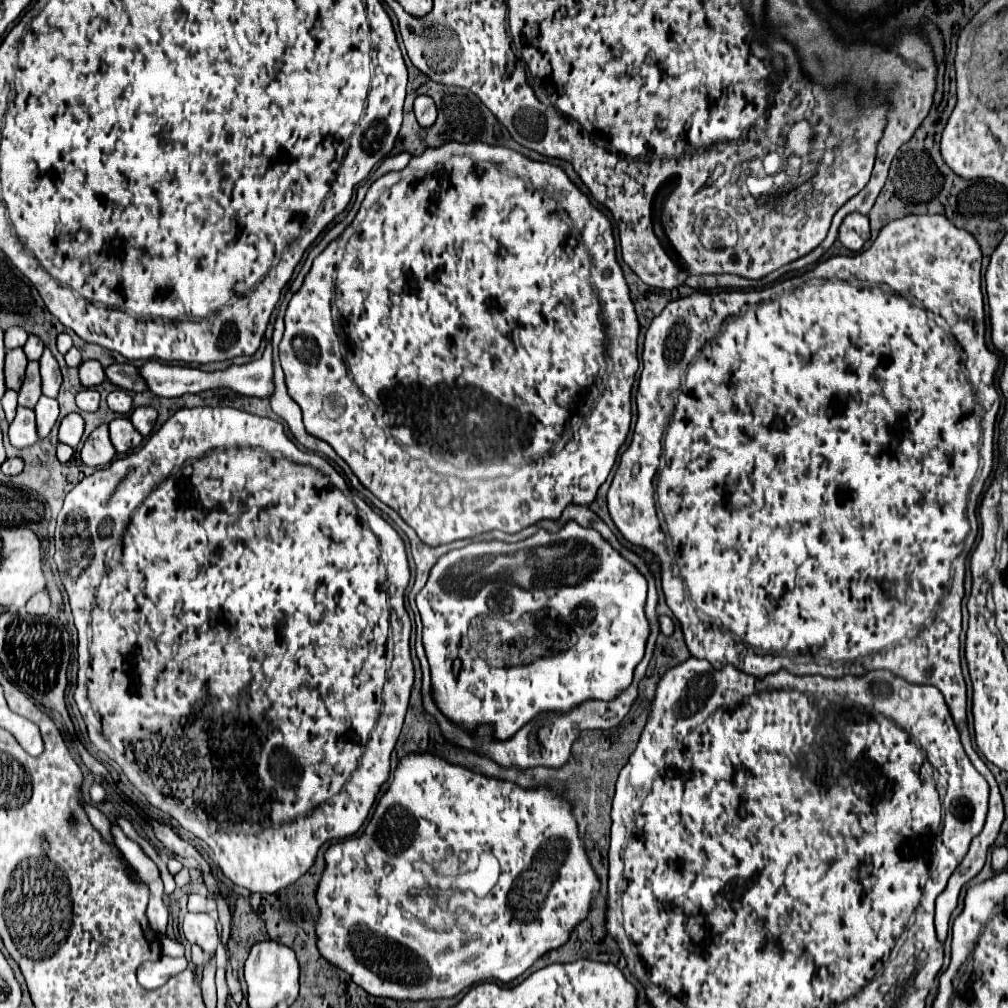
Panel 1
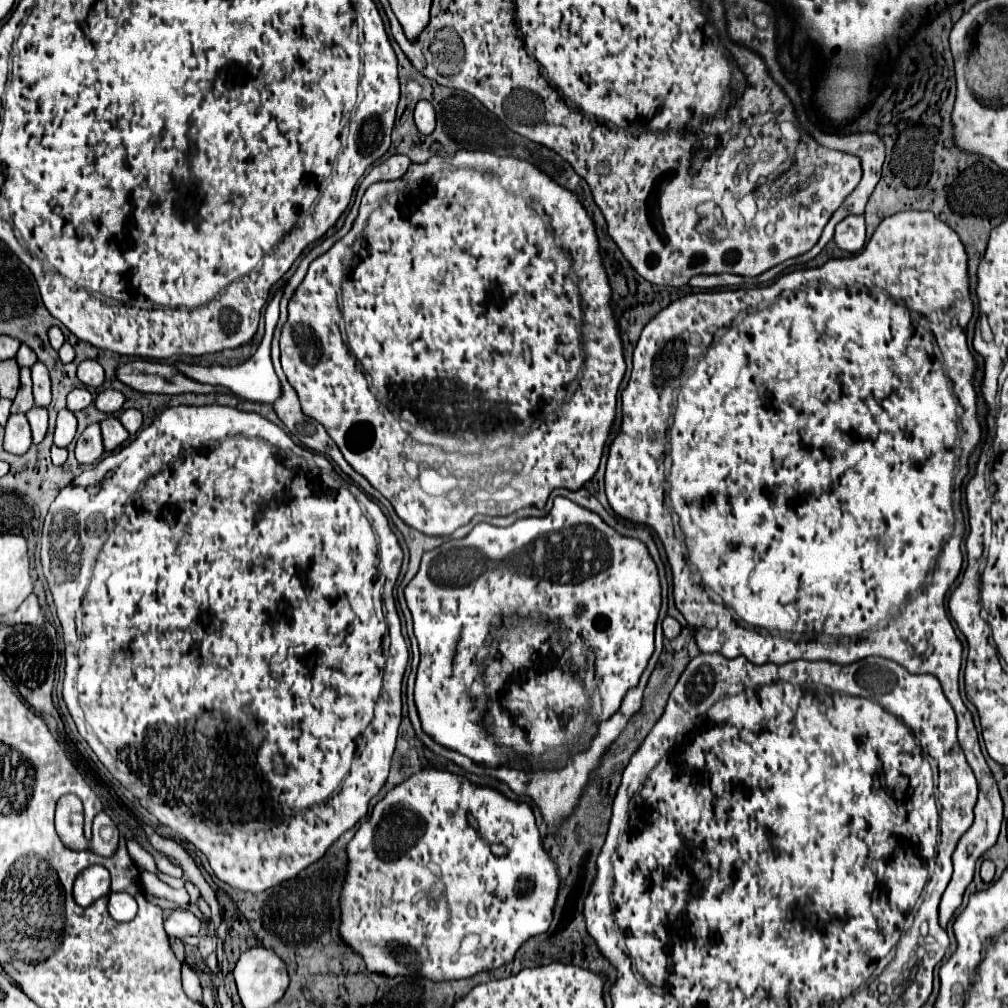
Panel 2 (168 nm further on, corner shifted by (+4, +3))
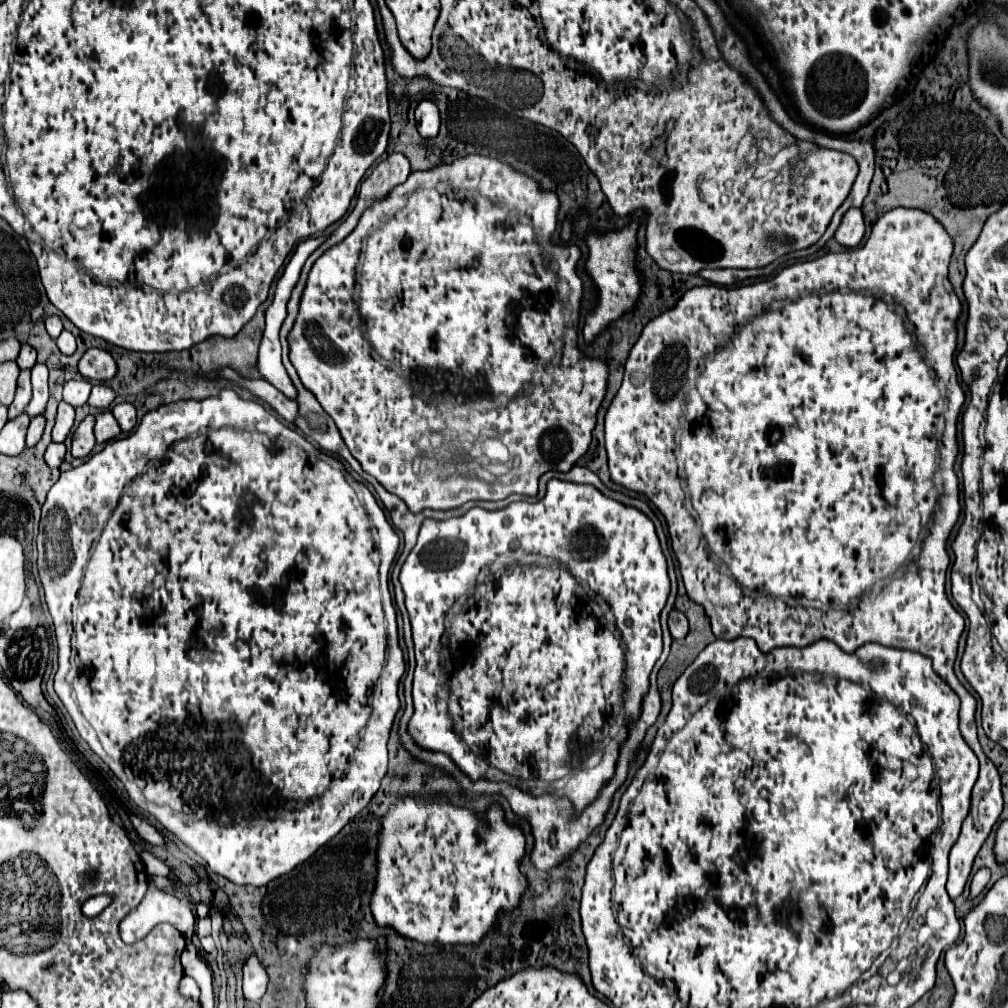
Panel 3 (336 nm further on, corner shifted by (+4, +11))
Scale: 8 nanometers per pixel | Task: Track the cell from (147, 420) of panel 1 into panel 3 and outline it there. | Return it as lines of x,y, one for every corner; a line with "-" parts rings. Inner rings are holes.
126,402
116,404
112,408
112,414
114,414
114,418
118,420
118,424
124,432
130,432
136,426
136,408
132,404
126,404

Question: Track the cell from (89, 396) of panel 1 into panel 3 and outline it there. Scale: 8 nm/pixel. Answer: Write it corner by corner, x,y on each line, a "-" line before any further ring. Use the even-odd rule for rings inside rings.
70,380
64,384
64,402
78,408
88,402
92,384
88,380

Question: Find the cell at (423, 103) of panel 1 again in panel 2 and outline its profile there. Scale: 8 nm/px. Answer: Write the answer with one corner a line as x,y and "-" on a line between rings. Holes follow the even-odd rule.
420,100
416,104
416,110
414,110
414,120
416,120
416,126
418,130
428,136
434,132
434,126
436,126
436,114
434,114
434,108
430,102
426,100

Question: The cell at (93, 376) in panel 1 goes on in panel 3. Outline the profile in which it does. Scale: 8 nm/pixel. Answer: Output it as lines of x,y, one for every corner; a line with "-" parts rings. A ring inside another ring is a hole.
88,348
78,362
78,370
86,380
110,380
116,374
114,358
100,348

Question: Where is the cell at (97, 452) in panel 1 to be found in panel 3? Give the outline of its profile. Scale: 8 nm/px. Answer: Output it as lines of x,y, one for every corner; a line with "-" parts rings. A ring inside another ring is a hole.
86,416
80,426
72,434
72,456
86,458
92,454
96,440
94,440
94,416

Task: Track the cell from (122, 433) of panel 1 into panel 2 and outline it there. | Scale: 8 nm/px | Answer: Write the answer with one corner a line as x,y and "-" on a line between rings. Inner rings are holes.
110,416
106,420
100,422
100,428
102,428
102,442
104,442
104,450
106,452
112,452
116,450
120,444
124,444
128,440
128,430
120,424
118,418

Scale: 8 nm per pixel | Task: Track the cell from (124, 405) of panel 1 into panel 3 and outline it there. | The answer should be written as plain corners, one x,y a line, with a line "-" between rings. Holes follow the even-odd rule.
94,384
88,404
90,404
90,406
96,406
96,408
106,410
106,408
110,408
110,406
112,406
114,398
116,398
116,392
114,392
110,386
106,386
106,384

